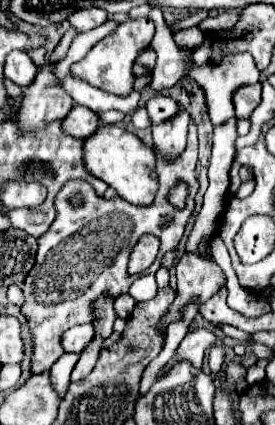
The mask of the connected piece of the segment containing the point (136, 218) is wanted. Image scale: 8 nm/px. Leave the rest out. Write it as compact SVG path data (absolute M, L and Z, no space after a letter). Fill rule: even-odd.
M191 120L189 124L189 136L187 146L183 154L175 160L159 158L157 154L157 178L159 178L159 192L149 206L135 206L127 200L121 200L115 196L113 200L97 200L95 190L87 182L71 180L63 186L63 190L57 196L55 208L57 218L51 224L49 232L45 232L39 238L39 252L35 260L35 268L27 274L27 280L23 282L23 294L25 294L25 306L21 312L27 316L31 334L35 340L35 354L31 362L31 370L35 374L45 372L53 366L53 362L63 354L63 348L59 344L61 334L77 324L85 324L93 320L91 314L91 302L101 292L111 292L113 296L119 296L129 290L129 286L141 276L141 274L155 274L161 266L161 258L167 250L175 250L187 220L191 218L195 210L195 194L199 190L199 180L195 174L197 166L197 126ZM175 180L185 180L191 186L189 202L183 210L175 210L167 200L165 194L175 184ZM73 194L81 194L81 204L73 206L69 198ZM169 218L169 224L163 228L163 220ZM141 234L155 234L161 238L161 250L151 268L147 268L141 274L127 274L127 258L135 242L141 238Z

